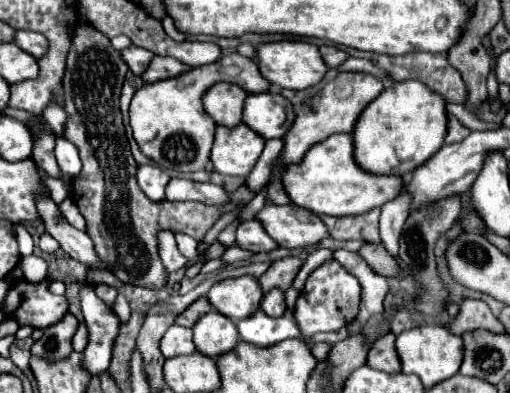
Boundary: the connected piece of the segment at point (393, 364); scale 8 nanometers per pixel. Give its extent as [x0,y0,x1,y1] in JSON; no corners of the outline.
[366,334,400,374]

